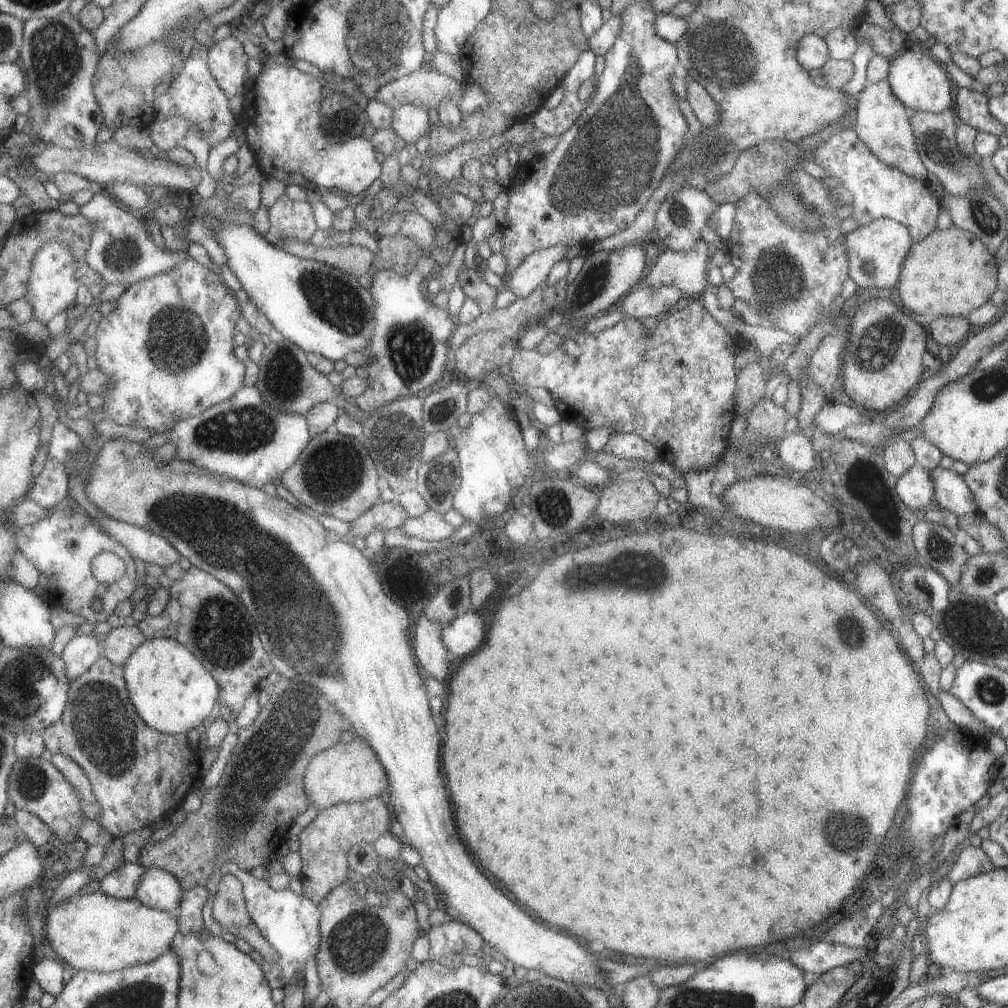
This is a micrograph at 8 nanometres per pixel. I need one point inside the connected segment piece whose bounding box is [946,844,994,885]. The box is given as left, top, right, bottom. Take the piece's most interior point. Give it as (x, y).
(970, 860)

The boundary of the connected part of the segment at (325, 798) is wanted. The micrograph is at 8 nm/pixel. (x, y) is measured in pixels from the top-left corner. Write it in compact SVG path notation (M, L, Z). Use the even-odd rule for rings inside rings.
M358 736L352 741L339 741L331 750L320 752L305 772L305 792L317 811L341 802L361 802L383 794L389 788L389 774L384 763L369 743Z

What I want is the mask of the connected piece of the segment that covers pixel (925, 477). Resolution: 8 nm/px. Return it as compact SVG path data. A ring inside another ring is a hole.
M917 463L896 478L894 491L907 508L918 514L920 508L925 508L933 500L931 476L926 468L920 467Z

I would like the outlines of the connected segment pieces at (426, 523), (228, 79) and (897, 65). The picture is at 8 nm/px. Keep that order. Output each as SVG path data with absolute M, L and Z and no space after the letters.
M429 508L423 511L418 517L409 517L409 520L401 528L409 536L427 540L427 542L449 538L458 529L453 524L449 524L443 518L443 514Z
M235 36L216 42L208 52L209 68L229 98L245 94L245 82L249 77L248 62L243 44Z
M910 42L895 58L889 59L886 81L894 97L905 108L935 114L951 106L951 84L943 67L928 54L928 51L918 46L916 42Z

